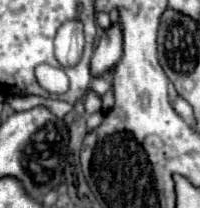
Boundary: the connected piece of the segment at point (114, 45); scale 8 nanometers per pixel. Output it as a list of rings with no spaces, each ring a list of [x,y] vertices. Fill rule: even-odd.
[[[113,24],[109,30],[105,30],[105,34],[101,36],[93,58],[91,58],[91,76],[99,78],[105,76],[107,72],[111,72],[115,68],[115,64],[121,60],[123,56],[123,34],[121,34],[121,26]]]

